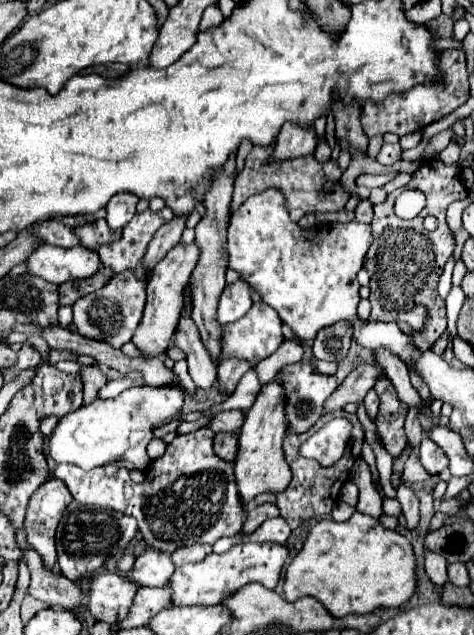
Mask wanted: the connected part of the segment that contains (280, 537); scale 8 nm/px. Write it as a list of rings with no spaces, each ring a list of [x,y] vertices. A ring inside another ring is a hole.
[[[279,516],[279,518],[271,518],[271,520],[265,520],[253,534],[249,536],[243,536],[243,534],[237,534],[237,536],[231,536],[229,540],[219,540],[217,546],[213,546],[213,552],[225,552],[229,546],[235,546],[239,542],[275,542],[275,544],[285,544],[287,538],[291,534],[291,528],[289,524]]]

